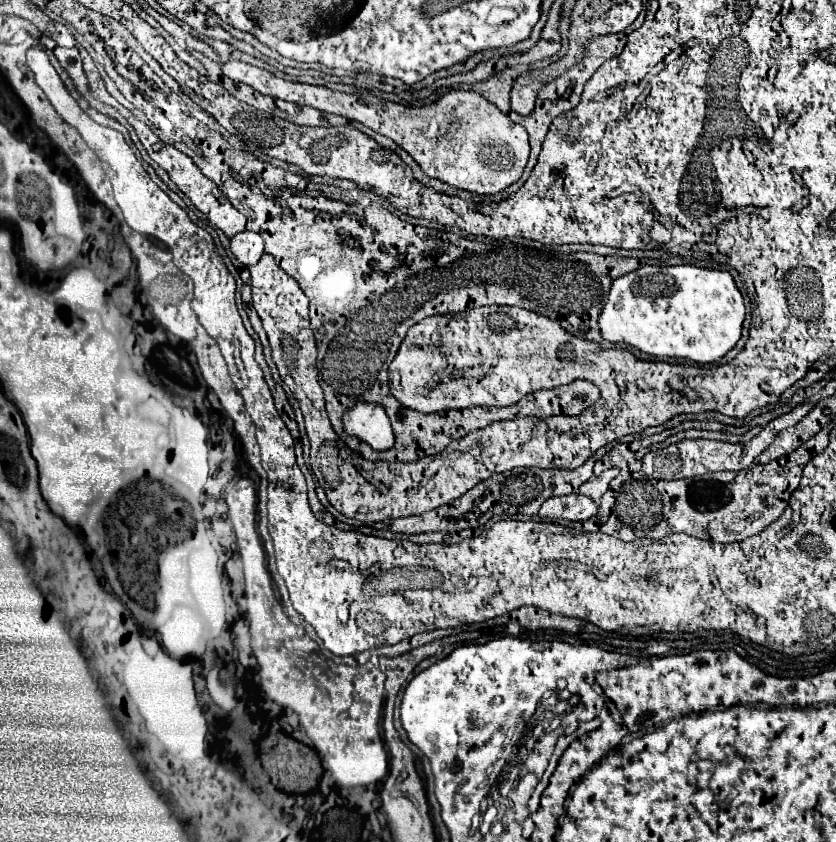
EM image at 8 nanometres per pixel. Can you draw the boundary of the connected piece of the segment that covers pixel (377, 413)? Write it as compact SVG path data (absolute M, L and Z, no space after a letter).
M360 404L344 414L344 432L368 442L374 450L386 450L394 444L394 432L382 406Z

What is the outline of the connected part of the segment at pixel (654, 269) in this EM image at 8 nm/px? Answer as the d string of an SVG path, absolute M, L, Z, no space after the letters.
M642 266L612 282L598 326L604 340L626 344L652 358L718 362L740 338L746 310L728 272L686 266Z

